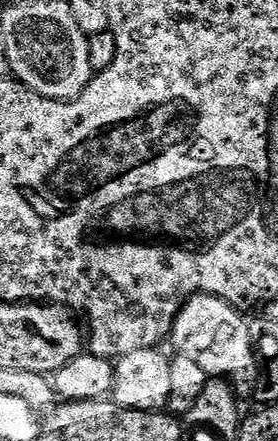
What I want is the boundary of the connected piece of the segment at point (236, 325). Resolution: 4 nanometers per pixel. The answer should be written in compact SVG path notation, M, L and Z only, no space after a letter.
M194 294L182 303L174 318L168 338L181 357L192 360L214 380L225 380L235 391L249 395L254 385L254 339L251 327L241 318L235 307L207 294Z

